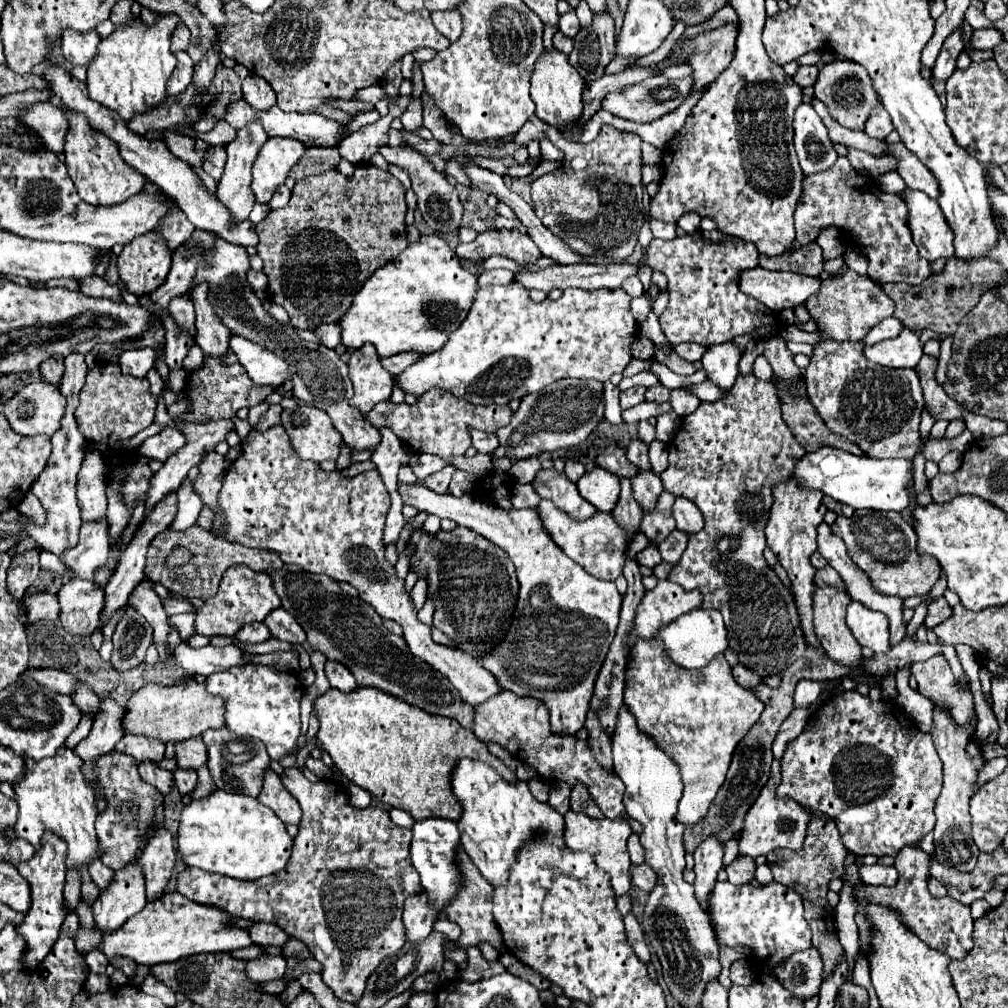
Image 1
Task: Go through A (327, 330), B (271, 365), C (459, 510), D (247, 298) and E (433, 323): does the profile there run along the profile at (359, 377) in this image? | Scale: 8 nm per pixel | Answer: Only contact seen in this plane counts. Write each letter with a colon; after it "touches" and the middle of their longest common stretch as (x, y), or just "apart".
A: apart
B: apart
C: apart
D: touches (352, 392)
E: touches (373, 345)

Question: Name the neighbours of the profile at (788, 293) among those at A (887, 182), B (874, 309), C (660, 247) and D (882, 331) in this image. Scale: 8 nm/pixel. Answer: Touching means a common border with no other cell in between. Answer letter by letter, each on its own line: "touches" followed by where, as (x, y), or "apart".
A: apart
B: touches (813, 294)
C: touches (751, 295)
D: apart

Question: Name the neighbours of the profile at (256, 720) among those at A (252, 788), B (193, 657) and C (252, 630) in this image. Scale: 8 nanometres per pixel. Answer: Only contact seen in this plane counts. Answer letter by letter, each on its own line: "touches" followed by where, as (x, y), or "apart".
A: touches (250, 738)
B: touches (227, 668)
C: apart

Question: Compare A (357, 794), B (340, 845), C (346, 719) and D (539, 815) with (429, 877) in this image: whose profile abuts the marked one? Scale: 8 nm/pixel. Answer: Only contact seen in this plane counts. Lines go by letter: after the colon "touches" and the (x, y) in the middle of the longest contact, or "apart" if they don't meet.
A: apart
B: touches (413, 864)
C: touches (437, 817)
D: touches (460, 836)

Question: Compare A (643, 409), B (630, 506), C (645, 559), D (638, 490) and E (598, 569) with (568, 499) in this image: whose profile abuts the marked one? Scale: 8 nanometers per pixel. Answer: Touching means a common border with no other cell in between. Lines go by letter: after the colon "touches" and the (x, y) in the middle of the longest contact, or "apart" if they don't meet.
A: apart
B: apart
C: apart
D: apart
E: touches (565, 511)

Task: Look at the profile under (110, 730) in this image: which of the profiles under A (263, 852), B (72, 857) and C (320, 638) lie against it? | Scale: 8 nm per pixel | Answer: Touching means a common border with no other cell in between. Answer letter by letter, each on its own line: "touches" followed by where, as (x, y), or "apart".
A: apart
B: touches (77, 755)
C: apart

